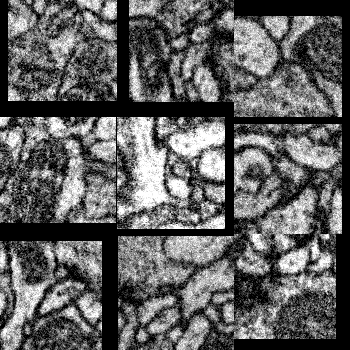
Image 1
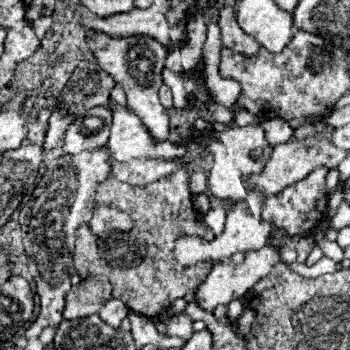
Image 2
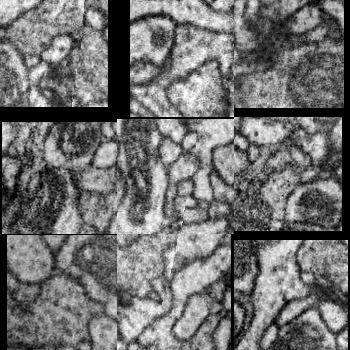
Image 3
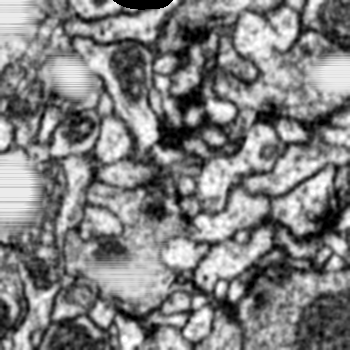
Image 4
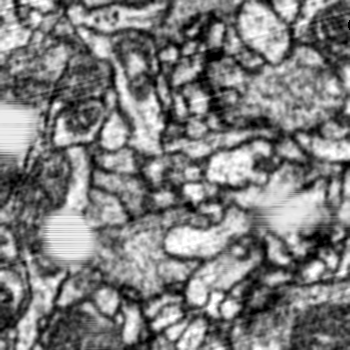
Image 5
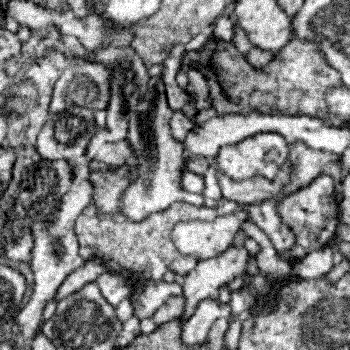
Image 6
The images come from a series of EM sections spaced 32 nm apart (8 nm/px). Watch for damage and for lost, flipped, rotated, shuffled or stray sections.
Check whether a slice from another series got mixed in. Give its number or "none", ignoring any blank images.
none

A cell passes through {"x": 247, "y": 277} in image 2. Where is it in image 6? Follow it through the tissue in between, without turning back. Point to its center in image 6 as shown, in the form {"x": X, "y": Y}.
{"x": 203, "y": 283}

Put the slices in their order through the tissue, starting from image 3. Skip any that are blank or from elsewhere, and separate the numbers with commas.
3, 6, 1, 5, 4, 2

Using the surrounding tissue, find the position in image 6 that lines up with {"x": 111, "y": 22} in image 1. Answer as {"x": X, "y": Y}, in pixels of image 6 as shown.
{"x": 96, "y": 48}

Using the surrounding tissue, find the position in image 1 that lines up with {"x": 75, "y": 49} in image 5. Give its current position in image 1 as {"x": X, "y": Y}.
{"x": 82, "y": 33}

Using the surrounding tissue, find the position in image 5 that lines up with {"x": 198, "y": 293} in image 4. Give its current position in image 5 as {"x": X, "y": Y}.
{"x": 192, "y": 306}

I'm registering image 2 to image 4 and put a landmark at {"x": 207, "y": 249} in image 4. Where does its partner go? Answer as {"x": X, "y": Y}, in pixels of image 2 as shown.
{"x": 206, "y": 272}

